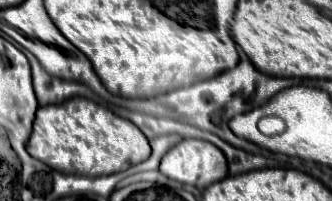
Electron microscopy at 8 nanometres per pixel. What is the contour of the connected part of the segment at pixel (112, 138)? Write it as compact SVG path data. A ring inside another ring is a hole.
M71 98L61 104L39 106L27 152L59 172L105 176L127 170L149 158L151 146L145 134L129 120L87 98Z

